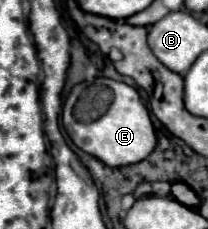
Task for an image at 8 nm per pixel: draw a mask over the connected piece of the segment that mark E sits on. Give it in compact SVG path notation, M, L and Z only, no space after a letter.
M97 78L95 84L87 86L83 92L85 94L77 98L65 100L61 114L63 128L77 148L99 158L111 168L141 162L153 152L157 144L155 130L149 118L149 110L141 102L141 96L135 88L111 78Z

